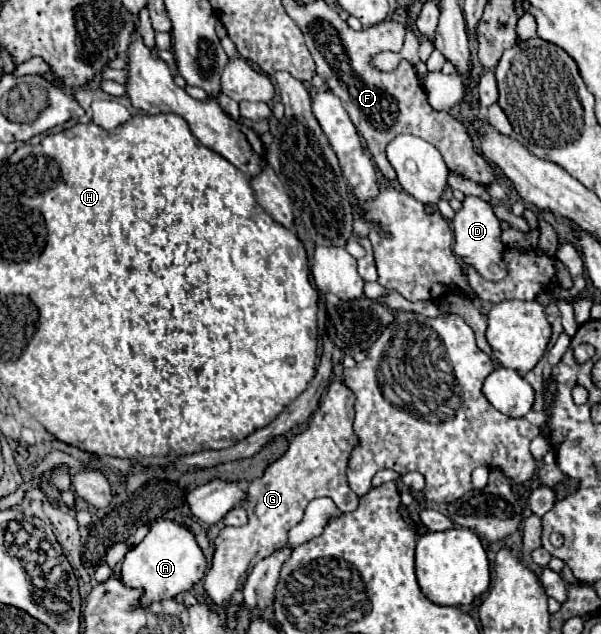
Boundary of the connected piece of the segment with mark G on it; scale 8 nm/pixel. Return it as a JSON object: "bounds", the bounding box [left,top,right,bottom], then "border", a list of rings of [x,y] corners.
{"bounds":[204,379,358,613],"border":[[[340,379],[328,387],[318,411],[310,419],[306,431],[298,433],[288,451],[270,463],[262,479],[254,479],[246,489],[246,513],[248,523],[242,527],[224,527],[216,537],[216,551],[212,567],[206,573],[204,589],[210,603],[224,607],[226,613],[238,613],[242,603],[242,585],[250,569],[264,557],[272,555],[276,549],[286,545],[288,531],[298,525],[304,517],[308,503],[316,497],[330,497],[342,513],[354,511],[358,507],[358,495],[348,487],[346,465],[352,447],[356,445],[356,435],[352,429],[354,421],[354,395],[342,385]]]}

